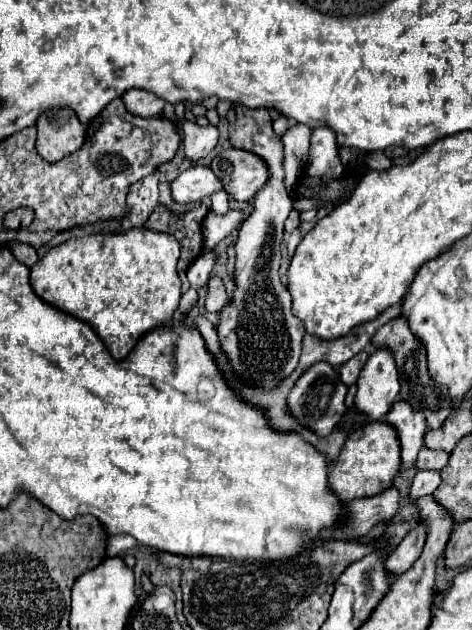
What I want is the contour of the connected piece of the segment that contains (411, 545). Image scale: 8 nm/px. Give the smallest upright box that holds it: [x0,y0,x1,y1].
[385,522,425,576]

